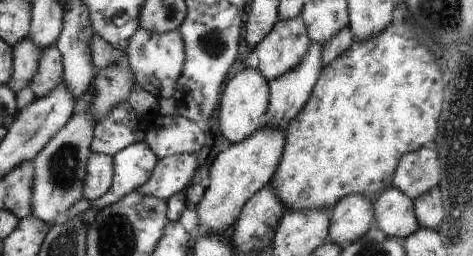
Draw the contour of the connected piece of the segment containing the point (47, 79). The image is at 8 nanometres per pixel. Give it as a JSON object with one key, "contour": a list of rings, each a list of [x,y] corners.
{"contour":[[[59,45],[44,49],[38,75],[30,83],[36,97],[40,99],[48,97],[54,89],[58,89],[62,81],[65,81],[65,73],[64,54]]]}

